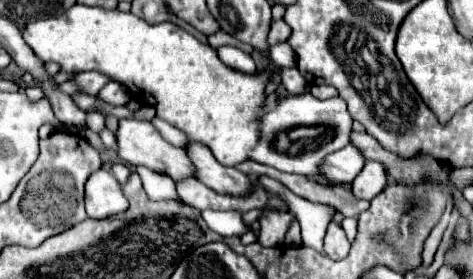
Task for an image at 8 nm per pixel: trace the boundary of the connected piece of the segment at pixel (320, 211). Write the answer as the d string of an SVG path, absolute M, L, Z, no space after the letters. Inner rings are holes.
M260 176L258 180L260 180L260 184L264 184L264 188L268 192L276 192L288 202L290 210L296 214L300 228L302 228L302 246L310 246L310 248L322 252L322 240L324 240L326 228L330 224L332 212L334 212L332 206L308 202L308 200L296 196L294 192L290 192L278 180L272 180L268 176Z

